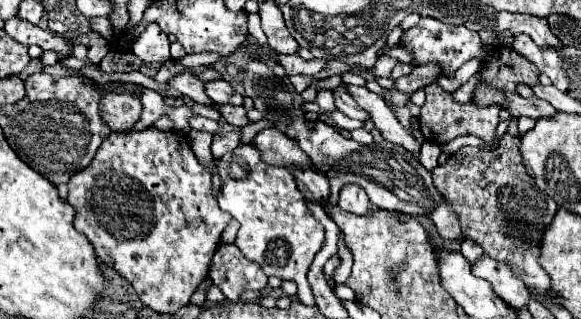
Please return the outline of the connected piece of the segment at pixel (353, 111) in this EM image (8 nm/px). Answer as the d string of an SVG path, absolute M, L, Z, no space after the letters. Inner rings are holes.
M339 85L339 87L333 89L333 97L335 97L337 109L339 109L343 115L347 115L349 119L359 119L359 121L367 121L367 119L369 119L367 111L363 111L363 109L355 103L355 99L349 95L349 91L347 91L343 85Z

